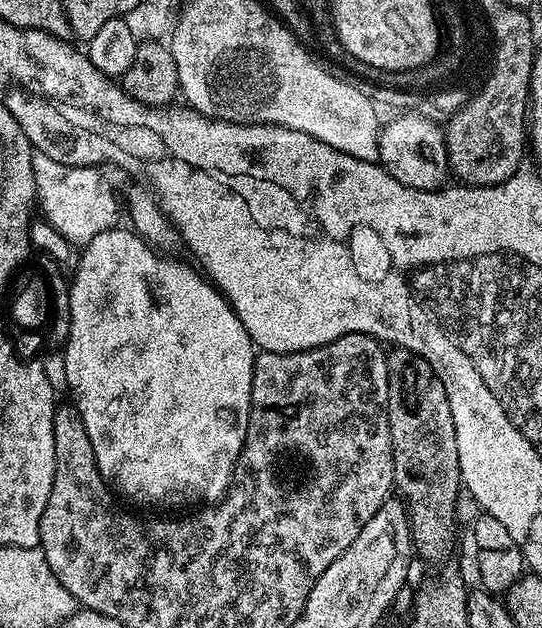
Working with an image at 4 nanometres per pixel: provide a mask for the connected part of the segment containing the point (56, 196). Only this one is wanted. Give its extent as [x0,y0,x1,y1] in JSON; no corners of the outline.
[33,150,121,247]

